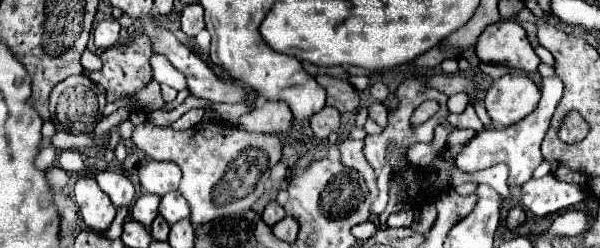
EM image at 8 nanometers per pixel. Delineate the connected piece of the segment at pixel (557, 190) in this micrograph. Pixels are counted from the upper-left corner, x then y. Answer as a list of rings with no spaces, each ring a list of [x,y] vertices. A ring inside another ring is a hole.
[[[544,176],[540,180],[530,178],[522,184],[522,200],[520,206],[530,208],[536,216],[548,216],[570,206],[576,206],[584,200],[584,192],[574,184],[556,182],[554,176]]]

